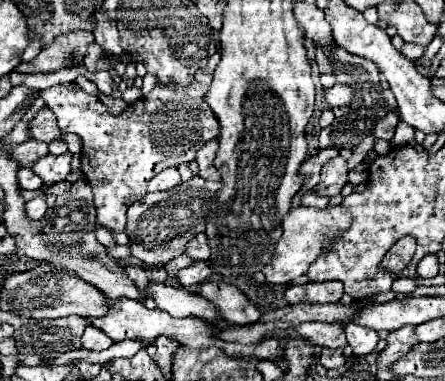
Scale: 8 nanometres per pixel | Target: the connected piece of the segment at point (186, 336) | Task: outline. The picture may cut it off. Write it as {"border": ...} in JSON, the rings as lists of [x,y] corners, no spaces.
{"border":[[[122,298],[118,300],[114,306],[108,308],[106,316],[102,318],[86,318],[86,322],[90,326],[96,326],[98,330],[102,330],[108,338],[112,338],[114,342],[120,342],[124,338],[130,338],[130,340],[146,340],[146,342],[154,342],[156,336],[166,336],[166,338],[172,338],[176,342],[180,342],[182,346],[188,346],[188,348],[206,348],[206,346],[218,346],[218,340],[214,340],[212,336],[212,326],[206,324],[204,320],[198,320],[194,316],[188,316],[188,318],[174,318],[170,316],[168,312],[162,312],[158,308],[154,310],[148,310],[142,302],[138,300],[128,300],[128,298]]]}

